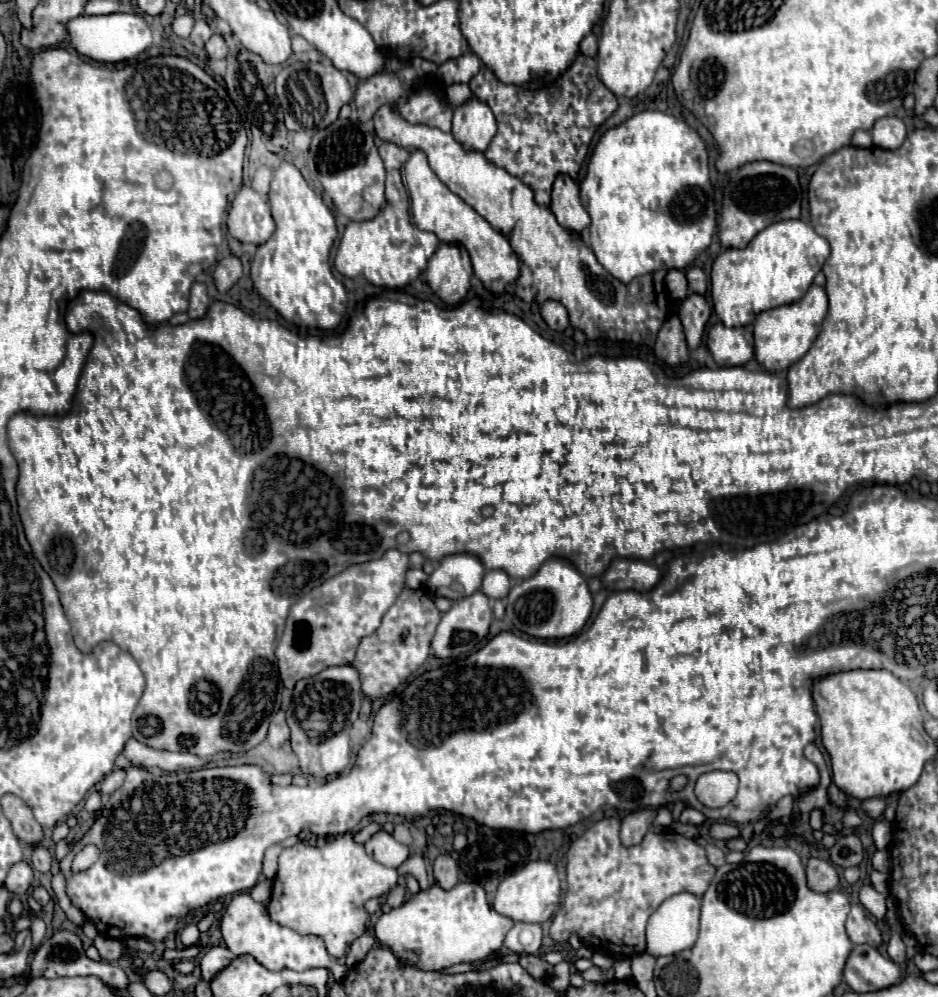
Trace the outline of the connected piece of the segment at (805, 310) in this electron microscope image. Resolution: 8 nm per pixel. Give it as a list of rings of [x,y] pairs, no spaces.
[[[810,285],[806,295],[788,305],[780,305],[756,315],[754,321],[754,357],[768,373],[776,373],[788,369],[794,361],[798,361],[814,343],[816,335],[820,333],[820,325],[828,311],[826,291],[818,285]]]

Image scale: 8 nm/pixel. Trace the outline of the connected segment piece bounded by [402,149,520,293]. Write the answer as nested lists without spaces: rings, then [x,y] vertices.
[[[412,149],[408,161],[402,167],[402,179],[408,187],[410,193],[410,211],[412,219],[418,229],[422,231],[432,231],[436,237],[444,243],[454,243],[454,245],[464,245],[472,257],[474,273],[478,279],[494,293],[502,293],[504,287],[518,277],[518,255],[510,247],[508,239],[492,229],[488,221],[478,215],[468,203],[464,203],[458,195],[454,195],[430,169],[424,151]]]

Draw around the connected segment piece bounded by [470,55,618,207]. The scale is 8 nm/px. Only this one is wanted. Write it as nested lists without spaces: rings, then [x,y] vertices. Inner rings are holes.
[[[578,55],[558,79],[540,89],[474,77],[470,81],[470,91],[482,101],[488,101],[498,123],[498,131],[484,152],[486,158],[524,181],[534,191],[536,201],[546,207],[550,205],[550,191],[556,175],[578,175],[594,131],[618,107],[614,93],[596,77],[596,61],[586,55]]]

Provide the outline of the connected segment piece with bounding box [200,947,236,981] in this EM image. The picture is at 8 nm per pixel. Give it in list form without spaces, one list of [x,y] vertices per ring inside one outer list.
[[[212,947],[204,957],[202,957],[202,977],[204,981],[210,981],[220,969],[224,969],[236,955],[230,953],[226,947]]]

